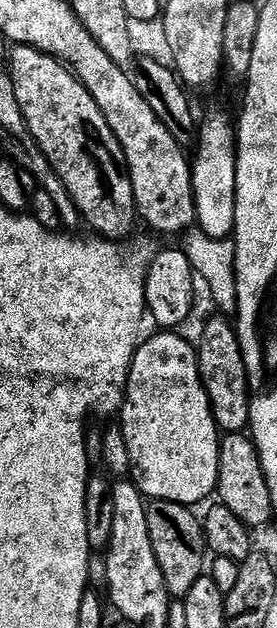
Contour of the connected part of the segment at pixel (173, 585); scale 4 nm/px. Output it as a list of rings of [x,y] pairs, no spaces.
[[[155,501],[147,507],[147,528],[153,553],[163,571],[163,580],[167,583],[168,592],[179,601],[183,601],[191,594],[203,575],[205,539],[201,534],[200,524],[194,523],[195,513],[194,510],[184,507],[182,503]]]

